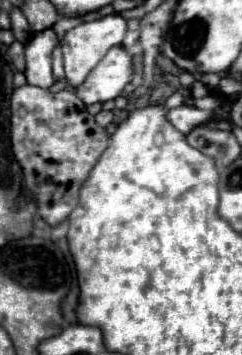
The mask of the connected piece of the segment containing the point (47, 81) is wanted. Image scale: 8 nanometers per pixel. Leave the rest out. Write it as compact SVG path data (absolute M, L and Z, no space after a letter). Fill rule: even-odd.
M46 28L42 32L34 32L30 40L24 44L26 54L26 80L32 86L50 88L58 80L52 74L52 50L58 46L58 36L52 28Z

